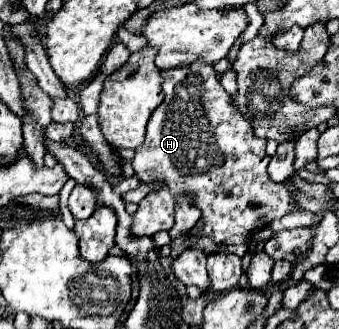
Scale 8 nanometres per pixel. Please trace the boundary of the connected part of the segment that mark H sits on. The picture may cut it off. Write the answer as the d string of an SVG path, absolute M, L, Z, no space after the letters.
M197 60L189 66L163 70L163 92L165 100L157 110L151 114L147 122L147 136L143 146L135 150L135 158L131 162L135 174L141 182L155 182L159 180L163 186L157 192L147 194L139 202L139 210L133 214L131 232L137 236L153 236L159 230L171 230L173 224L173 208L175 196L179 194L193 194L195 206L203 212L203 232L201 236L213 238L215 244L221 244L225 238L235 234L255 234L267 228L269 222L285 216L291 210L301 210L287 188L287 182L275 184L267 176L269 156L265 154L265 140L253 134L251 122L239 114L239 110L231 104L231 96L223 90L213 66Z

